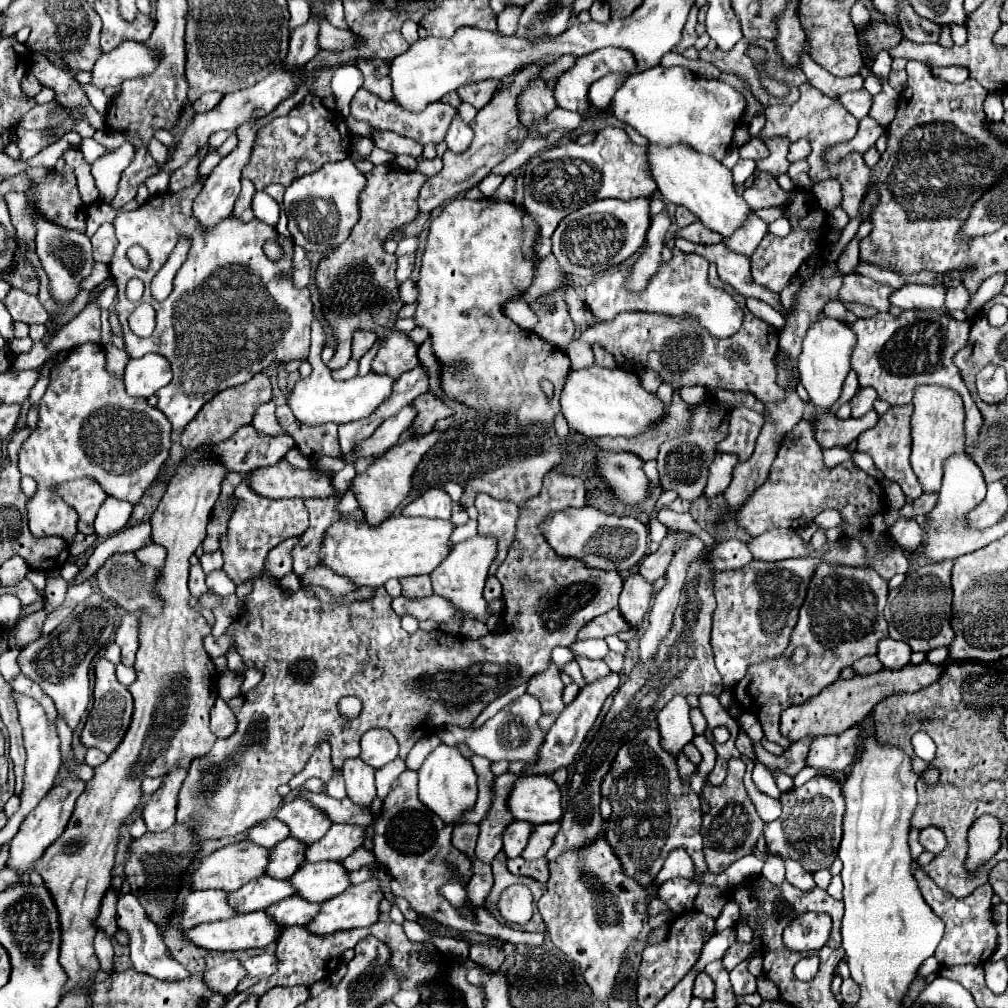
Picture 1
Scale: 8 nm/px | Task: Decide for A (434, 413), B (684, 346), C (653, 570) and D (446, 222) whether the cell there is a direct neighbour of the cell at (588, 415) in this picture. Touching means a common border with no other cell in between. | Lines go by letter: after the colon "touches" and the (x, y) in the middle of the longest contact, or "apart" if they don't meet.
A: apart
B: touches (627, 370)
C: apart
D: touches (562, 390)

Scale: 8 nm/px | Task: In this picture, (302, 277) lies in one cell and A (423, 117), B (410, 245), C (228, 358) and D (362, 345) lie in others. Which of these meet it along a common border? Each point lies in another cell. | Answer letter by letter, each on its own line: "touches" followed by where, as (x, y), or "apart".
A: apart
B: apart
C: touches (292, 270)
D: apart

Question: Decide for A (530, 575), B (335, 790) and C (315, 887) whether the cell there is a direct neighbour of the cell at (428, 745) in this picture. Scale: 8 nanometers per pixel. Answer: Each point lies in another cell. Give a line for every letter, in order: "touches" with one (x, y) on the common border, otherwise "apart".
A: touches (417, 741)
B: apart
C: apart

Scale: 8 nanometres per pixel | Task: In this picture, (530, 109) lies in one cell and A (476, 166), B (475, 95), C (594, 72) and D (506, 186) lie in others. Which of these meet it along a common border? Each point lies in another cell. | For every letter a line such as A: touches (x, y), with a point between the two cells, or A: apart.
A: touches (517, 99)
B: apart
C: touches (554, 96)
D: apart

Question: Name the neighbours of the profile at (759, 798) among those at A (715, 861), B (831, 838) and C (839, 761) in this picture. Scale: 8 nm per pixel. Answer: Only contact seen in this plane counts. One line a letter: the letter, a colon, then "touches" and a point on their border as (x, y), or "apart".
A: touches (754, 806)
B: touches (779, 815)
C: apart

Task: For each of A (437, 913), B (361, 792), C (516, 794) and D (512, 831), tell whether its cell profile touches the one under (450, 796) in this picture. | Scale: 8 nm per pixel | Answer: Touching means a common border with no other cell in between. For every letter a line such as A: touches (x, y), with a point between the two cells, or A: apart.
A: touches (434, 813)
B: apart
C: apart
D: apart

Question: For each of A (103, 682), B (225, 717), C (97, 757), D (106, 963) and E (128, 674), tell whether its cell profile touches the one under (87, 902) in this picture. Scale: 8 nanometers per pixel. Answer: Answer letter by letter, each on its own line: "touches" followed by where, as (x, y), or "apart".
A: touches (130, 722)
B: touches (209, 720)
C: touches (102, 762)
D: touches (94, 951)
E: touches (135, 676)

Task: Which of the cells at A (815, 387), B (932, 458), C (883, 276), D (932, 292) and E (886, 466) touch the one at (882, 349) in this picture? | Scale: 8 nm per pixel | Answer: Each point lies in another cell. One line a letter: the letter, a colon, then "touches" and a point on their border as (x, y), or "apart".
A: touches (854, 344)
B: touches (955, 392)
C: apart
D: touches (923, 309)
E: touches (900, 405)

